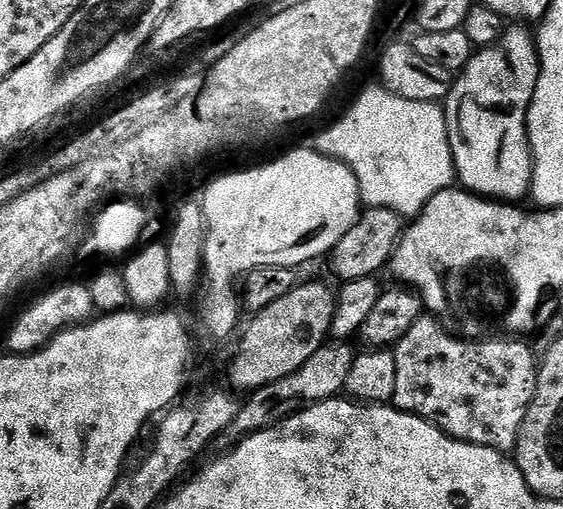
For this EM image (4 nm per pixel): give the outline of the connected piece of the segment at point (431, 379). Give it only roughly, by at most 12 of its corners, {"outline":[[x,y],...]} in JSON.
{"outline":[[420,317],[393,406],[514,452],[539,363],[527,341]]}

